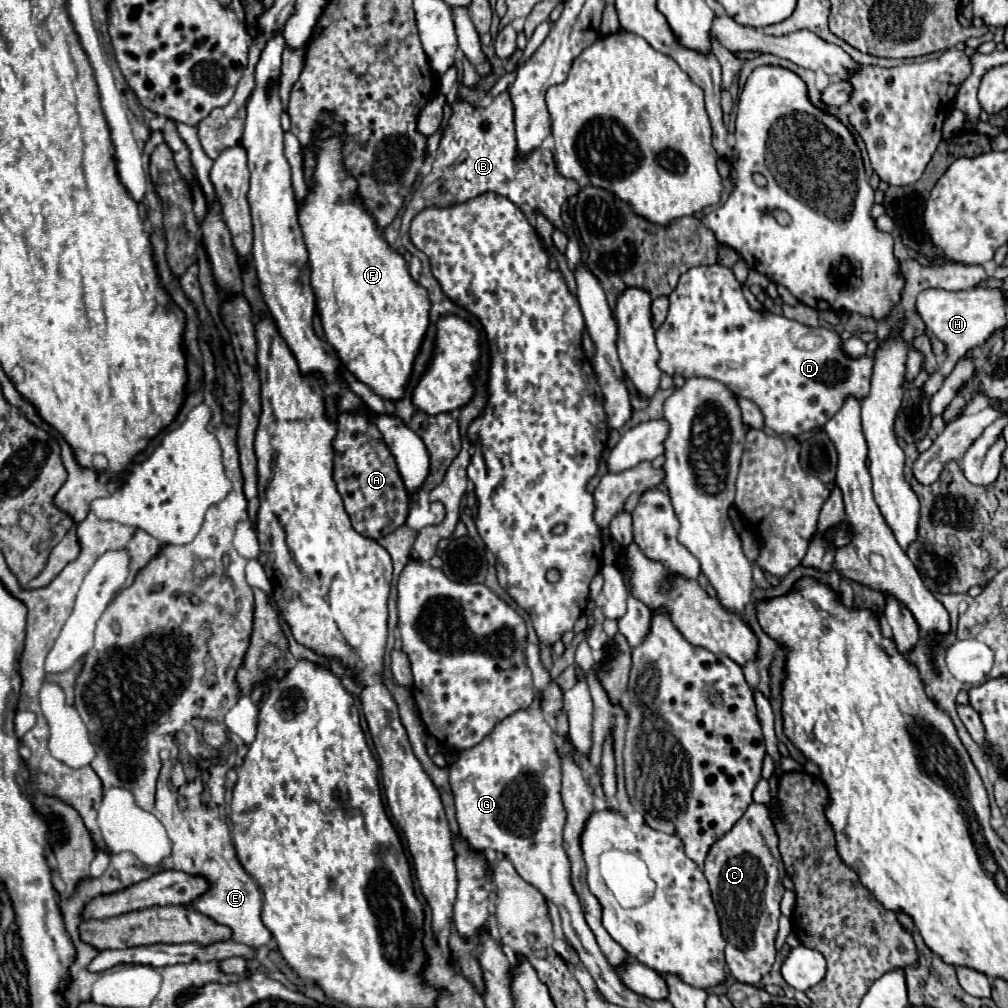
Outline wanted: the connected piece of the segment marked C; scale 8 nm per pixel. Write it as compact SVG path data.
M750 804L744 816L734 824L734 828L724 834L712 848L704 862L704 876L710 884L714 904L718 906L718 916L722 922L722 934L726 938L726 964L730 974L744 984L756 984L758 974L770 972L776 950L774 940L778 934L778 918L780 918L780 900L784 896L782 878L786 876L786 868L782 856L778 852L778 836L774 822L770 818L770 810L766 804Z

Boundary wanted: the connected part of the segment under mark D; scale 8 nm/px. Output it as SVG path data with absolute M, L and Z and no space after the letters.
M712 264L712 266L698 266L694 270L688 270L686 274L682 274L676 290L668 296L670 298L670 310L668 310L668 316L664 320L664 324L656 330L656 344L658 344L658 350L660 350L660 358L658 358L658 368L668 374L668 376L684 376L686 380L688 378L712 378L712 380L718 380L722 382L734 396L738 398L748 398L752 402L758 404L758 408L762 410L762 416L764 416L764 424L774 430L776 434L792 434L792 436L798 436L802 432L808 432L812 428L820 428L824 426L842 406L844 398L854 394L856 398L864 398L870 390L870 374L872 374L872 360L868 356L862 356L858 360L852 360L852 358L846 358L842 352L840 352L840 336L838 332L834 330L826 330L826 328L808 328L808 326L802 326L794 320L788 320L784 316L776 316L772 312L758 312L758 310L752 310L748 300L744 298L742 294L742 284L734 278L732 270L726 268L726 266L718 266L718 264Z

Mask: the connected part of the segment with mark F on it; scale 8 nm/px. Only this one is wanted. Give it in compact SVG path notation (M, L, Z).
M314 136L314 146L320 148L318 166L314 172L316 188L308 190L306 204L300 208L298 220L310 254L316 310L322 318L326 340L342 358L346 370L352 372L356 380L366 384L382 400L398 402L404 398L408 380L412 376L414 360L420 352L426 330L430 326L428 292L412 280L404 258L398 252L390 250L386 240L378 234L374 218L366 214L362 200L356 196L358 184L354 182L354 178L346 174L342 166L340 138L334 136L328 140L320 140Z

